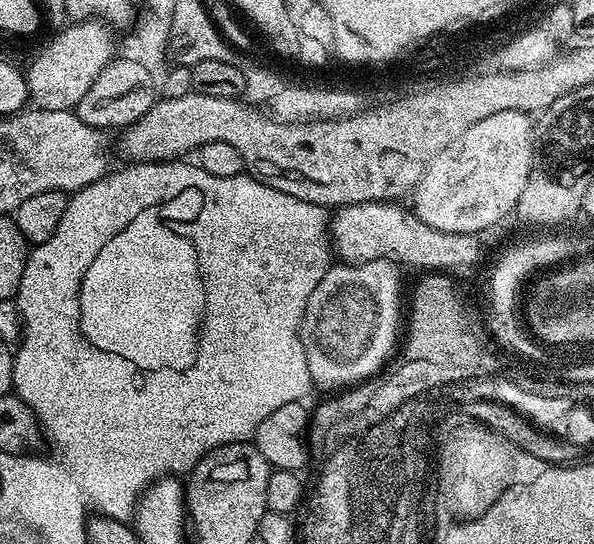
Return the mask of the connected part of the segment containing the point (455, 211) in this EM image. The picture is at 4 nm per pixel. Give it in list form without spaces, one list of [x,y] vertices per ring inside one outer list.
[[[517,110],[492,114],[476,122],[462,137],[434,157],[412,193],[412,211],[419,221],[438,231],[482,234],[485,228],[492,227],[509,212],[511,215],[517,209],[520,194],[524,194],[524,186],[535,171],[536,128],[535,125],[534,128],[530,125],[530,120],[531,117],[527,113]]]

